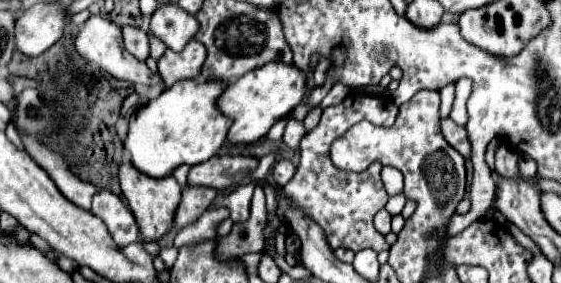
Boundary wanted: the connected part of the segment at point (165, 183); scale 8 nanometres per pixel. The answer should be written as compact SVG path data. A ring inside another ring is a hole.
M123 163L119 167L119 181L121 181L121 191L137 219L139 231L143 241L159 241L171 227L173 227L173 217L177 211L177 205L181 201L181 187L175 181L173 175L167 179L147 179L147 175L139 175L131 163Z

